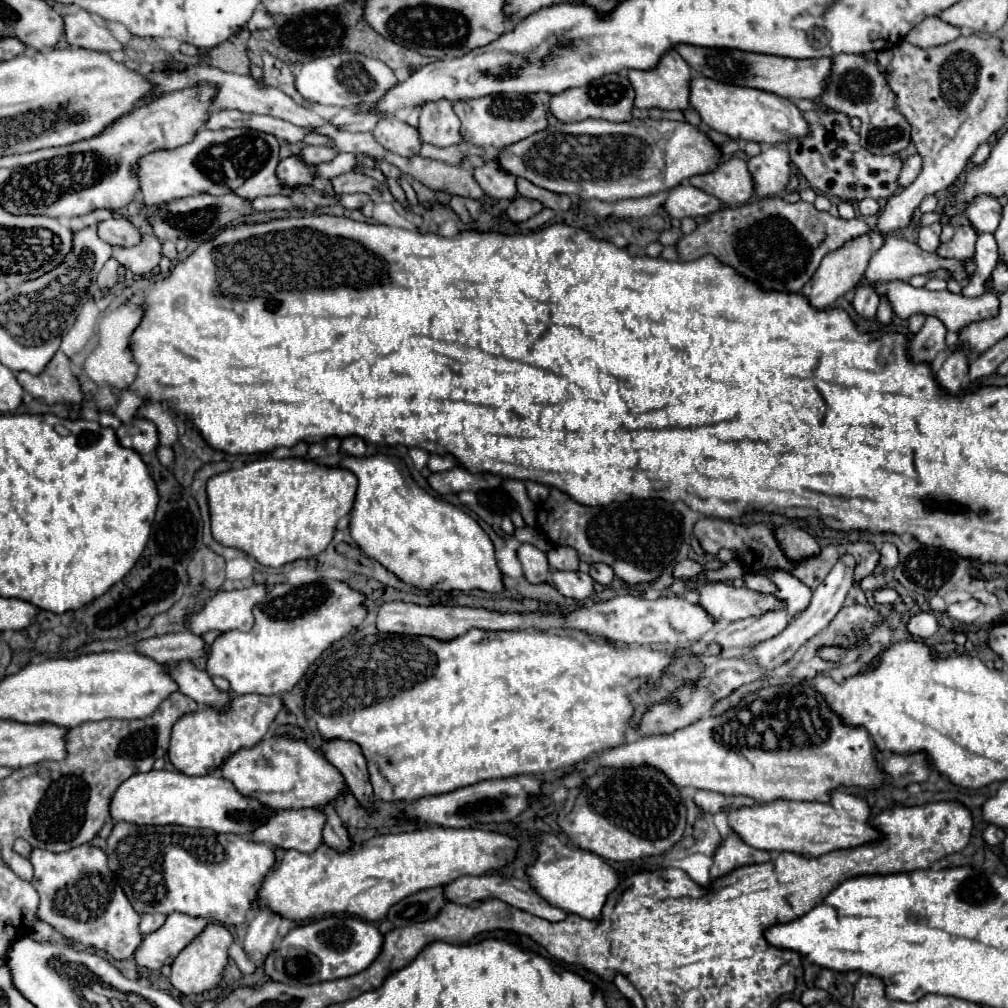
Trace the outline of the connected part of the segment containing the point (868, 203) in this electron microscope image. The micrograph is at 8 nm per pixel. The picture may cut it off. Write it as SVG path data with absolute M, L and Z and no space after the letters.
M864 199L858 203L860 205L860 213L866 215L878 215L880 213L880 203L876 199Z

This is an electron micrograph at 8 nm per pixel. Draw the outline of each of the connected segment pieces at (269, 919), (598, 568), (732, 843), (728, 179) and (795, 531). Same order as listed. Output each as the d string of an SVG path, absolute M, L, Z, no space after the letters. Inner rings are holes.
M260 909L256 917L250 921L246 939L244 939L244 951L246 955L252 955L254 951L260 951L262 957L268 957L274 951L276 937L278 937L278 925L280 917L274 915L268 909Z
M592 563L590 565L590 577L602 585L610 585L614 579L614 571L606 563Z
M732 833L728 839L724 839L724 843L718 847L714 855L714 865L710 869L710 883L732 873L738 867L766 863L766 861L770 861L768 851L748 847L744 845L744 841L740 841L740 837L736 837L736 833Z
M740 157L720 163L714 171L694 175L690 183L710 195L720 197L724 205L742 205L754 195L754 179L746 161Z
M790 523L774 527L776 541L788 559L804 559L820 553L818 541L804 529L794 527Z

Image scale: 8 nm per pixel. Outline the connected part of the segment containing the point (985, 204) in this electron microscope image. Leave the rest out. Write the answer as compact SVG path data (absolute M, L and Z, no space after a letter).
M978 197L966 209L966 219L980 233L994 233L998 229L1000 217L1002 217L1002 205L994 197Z

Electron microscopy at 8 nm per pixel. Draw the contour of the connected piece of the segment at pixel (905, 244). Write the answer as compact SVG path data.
M886 235L884 237L884 245L872 253L870 261L868 261L868 267L864 271L864 279L868 283L878 283L878 281L892 281L892 279L900 279L900 281L910 281L910 277L914 275L920 275L920 273L928 273L928 271L934 271L934 269L948 269L954 279L964 279L964 269L962 269L962 261L956 261L956 259L942 259L938 257L936 253L926 253L922 251L916 243L910 243L902 237L894 237L894 235Z

